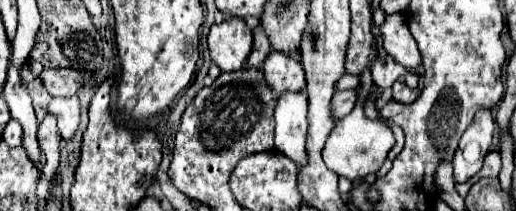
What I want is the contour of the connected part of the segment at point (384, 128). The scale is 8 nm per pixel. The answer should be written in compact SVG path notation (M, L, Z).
M365 69L363 72L361 84L355 108L351 110L351 114L347 118L341 118L337 122L337 126L331 130L327 144L323 148L323 160L325 160L327 168L349 180L357 180L357 178L365 178L367 174L375 174L383 166L389 150L395 144L395 136L389 130L389 126L383 120L367 118L363 112L364 101L372 84L370 69Z

